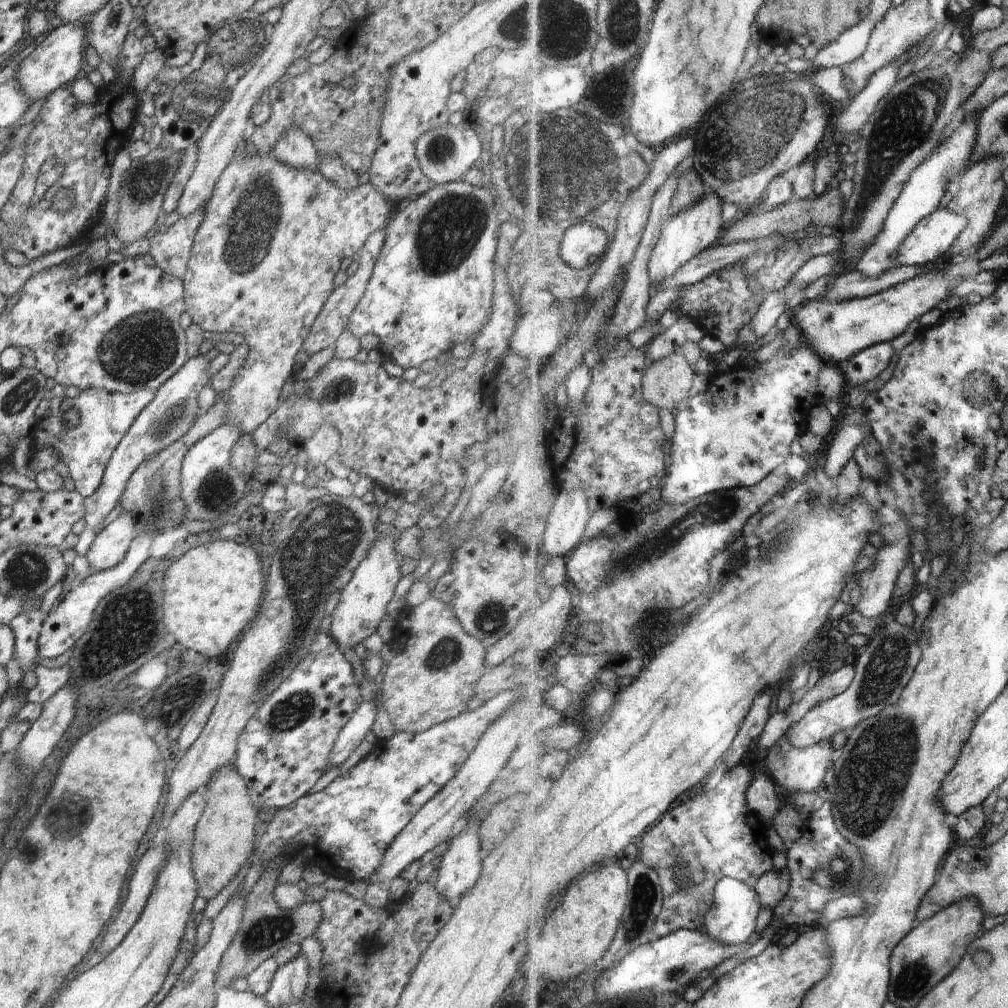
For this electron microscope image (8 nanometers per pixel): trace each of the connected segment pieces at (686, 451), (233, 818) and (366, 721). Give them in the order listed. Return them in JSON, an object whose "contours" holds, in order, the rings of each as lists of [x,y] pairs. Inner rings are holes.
{"contours":[[[[802,348],[792,356],[786,356],[782,350],[774,358],[774,362],[766,362],[760,368],[742,368],[726,372],[726,376],[718,376],[710,388],[698,394],[690,406],[692,410],[684,410],[677,415],[677,431],[673,436],[670,458],[670,474],[667,476],[662,496],[671,503],[686,504],[718,490],[730,488],[752,488],[760,484],[767,476],[778,470],[790,454],[794,440],[799,438],[800,430],[806,428],[808,416],[814,406],[822,404],[822,396],[818,390],[818,378],[823,369],[824,361],[812,348]]],[[[234,764],[218,769],[206,786],[206,806],[192,838],[191,859],[197,896],[207,901],[216,896],[240,872],[253,852],[255,824],[259,811],[252,804],[246,780]]],[[[362,701],[358,708],[354,710],[346,726],[339,732],[334,748],[328,755],[327,770],[330,767],[338,767],[346,762],[350,754],[366,738],[366,734],[372,731],[377,707],[374,701]]]]}

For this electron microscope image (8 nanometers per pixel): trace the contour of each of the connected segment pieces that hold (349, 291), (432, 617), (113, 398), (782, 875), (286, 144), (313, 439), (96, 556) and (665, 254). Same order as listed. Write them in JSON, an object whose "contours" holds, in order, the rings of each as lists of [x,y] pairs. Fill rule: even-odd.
{"contours":[[[[385,227],[379,231],[371,234],[364,243],[364,246],[357,252],[358,253],[358,270],[349,276],[342,285],[335,288],[332,294],[328,297],[328,300],[324,303],[320,314],[316,317],[316,320],[310,327],[307,339],[304,341],[303,348],[306,349],[311,356],[322,350],[328,348],[330,344],[337,342],[338,336],[342,334],[342,330],[349,324],[350,315],[354,312],[354,308],[362,296],[364,296],[368,281],[373,273],[374,265],[376,264],[377,258],[379,257],[383,242],[385,239]]],[[[434,597],[426,599],[413,609],[406,608],[396,623],[394,640],[389,642],[389,647],[396,653],[396,656],[385,663],[378,679],[383,710],[388,712],[396,732],[423,733],[434,725],[470,711],[467,707],[468,701],[475,696],[476,683],[489,668],[484,662],[484,656],[486,656],[484,646],[476,638],[466,634],[449,605]]],[[[96,387],[84,389],[76,397],[65,397],[56,414],[50,414],[32,426],[28,434],[33,441],[30,448],[58,449],[62,462],[69,468],[69,476],[74,480],[75,491],[85,499],[94,494],[100,486],[114,449],[120,444],[134,419],[154,400],[154,397],[155,393],[148,389],[132,393],[111,393]],[[70,408],[76,408],[80,412],[80,420],[73,430],[65,428],[62,424],[62,416]]],[[[788,868],[767,872],[756,886],[762,902],[775,909],[788,896],[792,879],[793,876]]],[[[300,128],[288,129],[277,140],[272,153],[277,161],[297,169],[313,169],[316,171],[321,163],[313,140]]],[[[332,423],[317,428],[315,433],[304,442],[304,450],[308,455],[307,469],[324,466],[329,456],[339,450],[340,436]]],[[[124,513],[96,535],[85,554],[95,573],[112,568],[124,560],[135,538],[134,530],[135,518],[131,513]]],[[[709,191],[704,200],[688,212],[678,216],[672,215],[666,219],[662,236],[654,249],[649,266],[654,283],[663,283],[668,277],[673,277],[695,256],[701,255],[705,250],[719,243],[726,228],[722,218],[724,203],[718,194]]]]}

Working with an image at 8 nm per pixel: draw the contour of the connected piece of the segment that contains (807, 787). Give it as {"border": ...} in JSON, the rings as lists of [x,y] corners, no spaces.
{"border":[[[788,736],[781,738],[780,742],[770,750],[768,756],[768,766],[778,780],[778,786],[788,788],[790,792],[812,792],[818,788],[818,792],[824,792],[824,780],[830,768],[834,768],[836,762],[836,748],[832,744],[832,739],[824,739],[808,748],[801,749],[793,747]]]}

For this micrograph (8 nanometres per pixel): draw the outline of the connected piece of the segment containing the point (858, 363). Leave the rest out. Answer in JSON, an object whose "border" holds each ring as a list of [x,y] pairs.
{"border":[[[882,343],[859,352],[850,362],[844,364],[846,382],[852,387],[852,393],[859,384],[876,380],[892,362],[896,363],[900,352],[892,344]]]}

